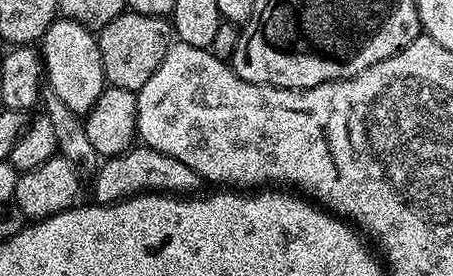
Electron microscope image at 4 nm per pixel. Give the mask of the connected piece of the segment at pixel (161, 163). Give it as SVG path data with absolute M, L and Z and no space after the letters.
M135 146L118 156L103 159L92 177L92 183L94 183L93 203L116 204L119 200L140 196L143 192L194 194L201 189L198 187L203 187L204 181L196 174L196 170L188 170L184 162L168 154L160 154L160 150Z

